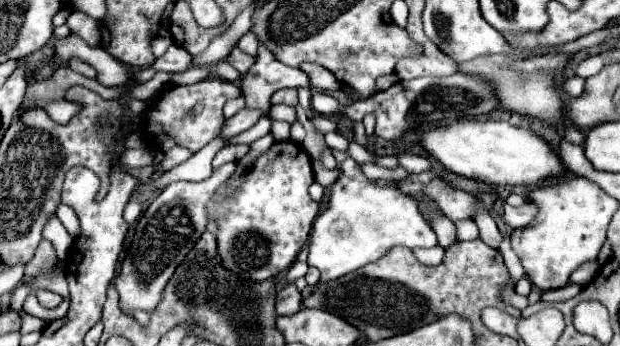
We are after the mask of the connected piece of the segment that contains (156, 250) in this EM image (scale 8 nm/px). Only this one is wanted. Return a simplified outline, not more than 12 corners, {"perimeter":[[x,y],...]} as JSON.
{"perimeter":[[235,171],[177,181],[137,221],[115,279],[123,311],[153,311]]}

